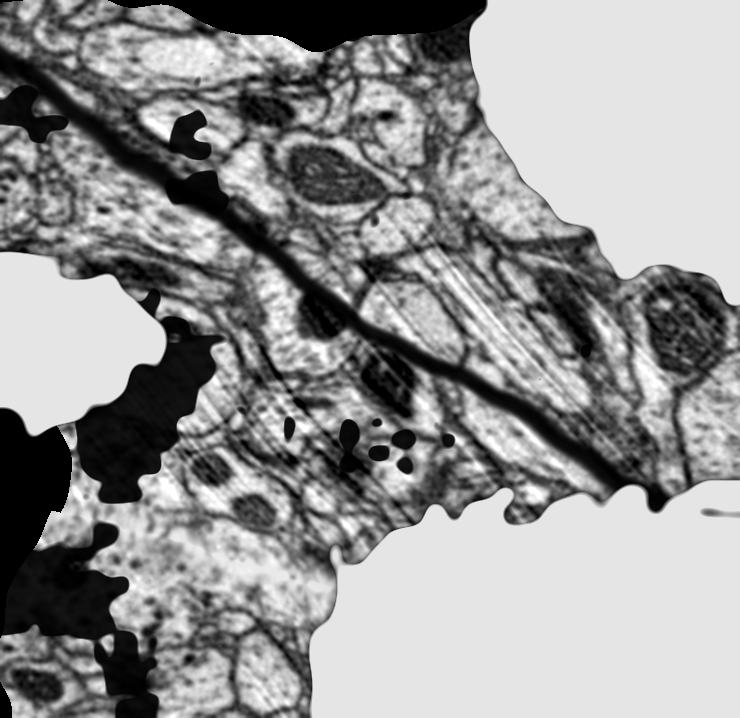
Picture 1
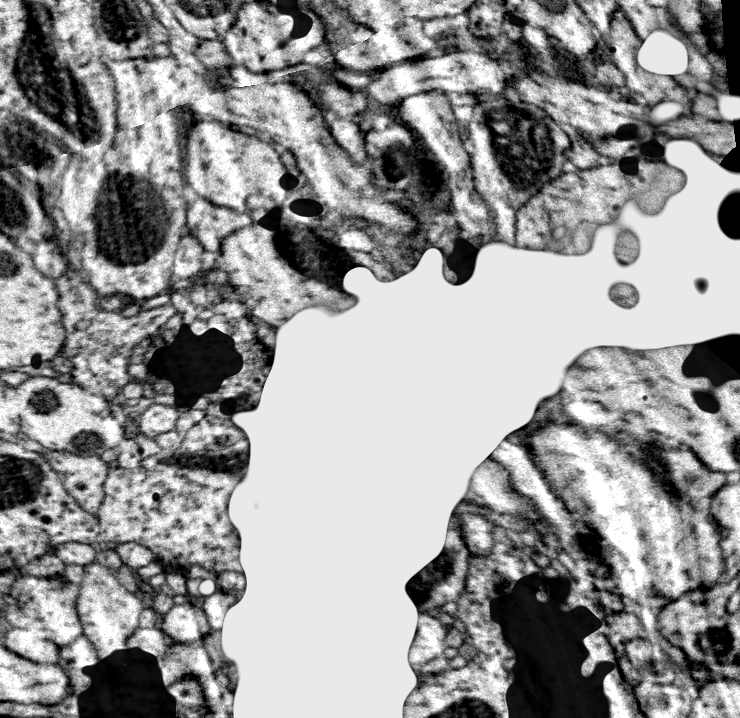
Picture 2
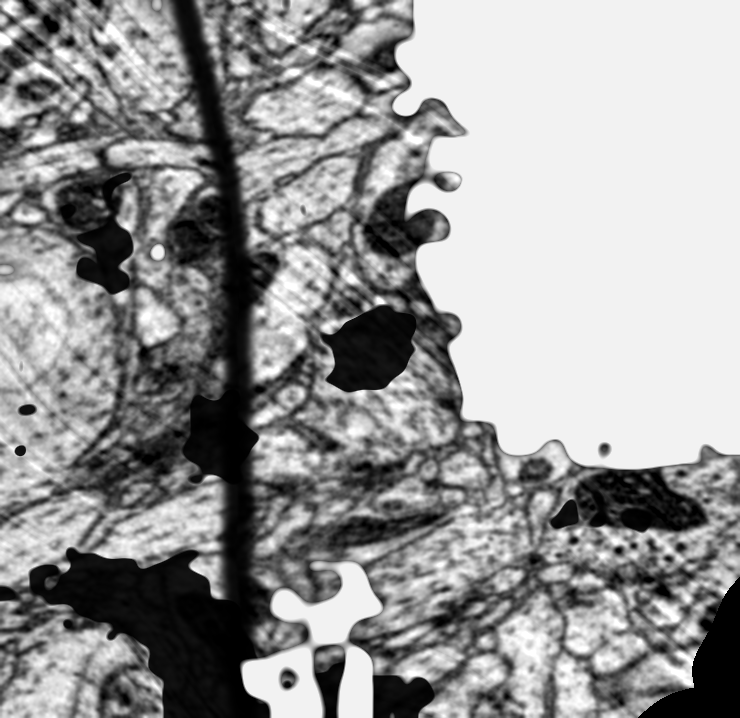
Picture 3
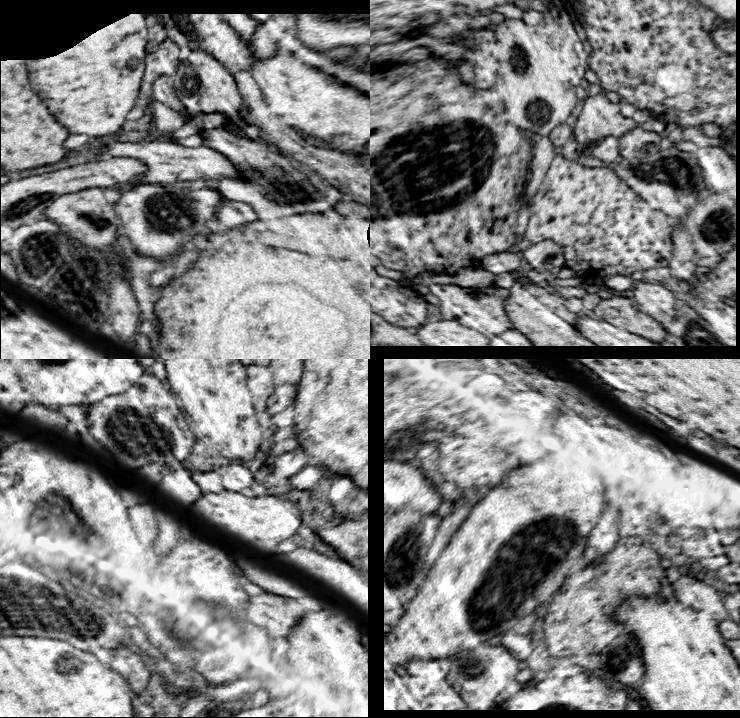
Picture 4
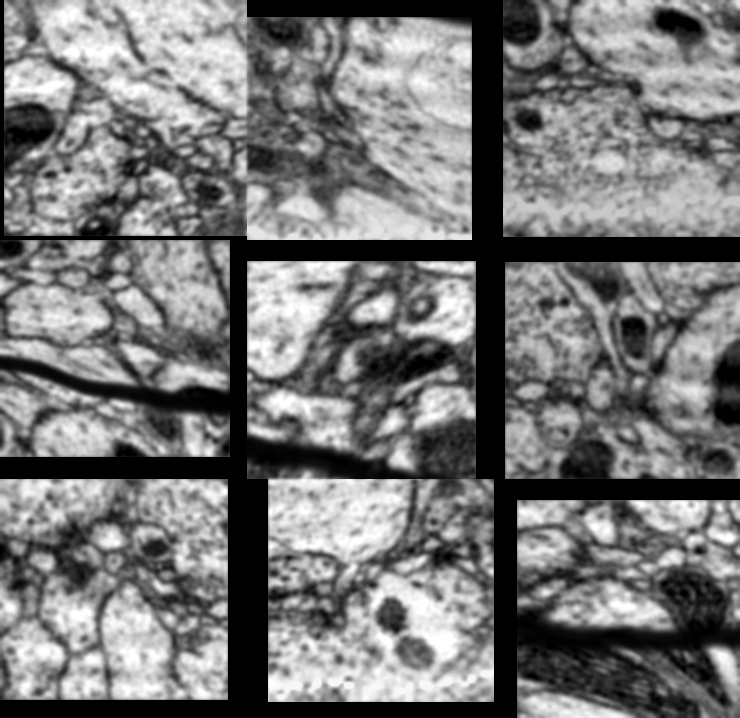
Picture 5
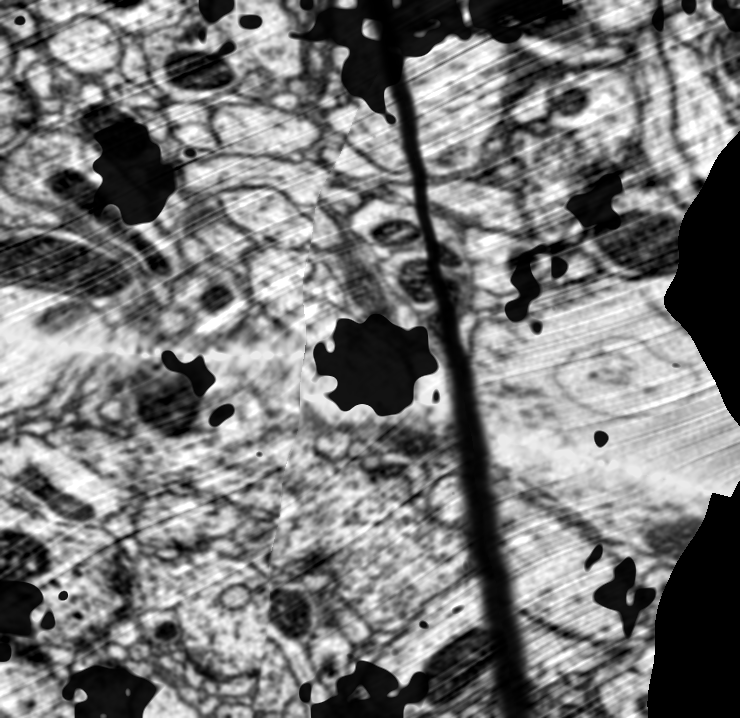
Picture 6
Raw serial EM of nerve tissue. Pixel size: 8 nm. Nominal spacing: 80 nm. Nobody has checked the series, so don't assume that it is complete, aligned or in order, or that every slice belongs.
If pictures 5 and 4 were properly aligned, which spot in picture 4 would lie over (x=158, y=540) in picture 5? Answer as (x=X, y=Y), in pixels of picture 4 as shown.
(x=548, y=252)

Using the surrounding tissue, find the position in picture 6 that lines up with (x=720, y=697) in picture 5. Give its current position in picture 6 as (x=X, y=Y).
(x=149, y=257)

